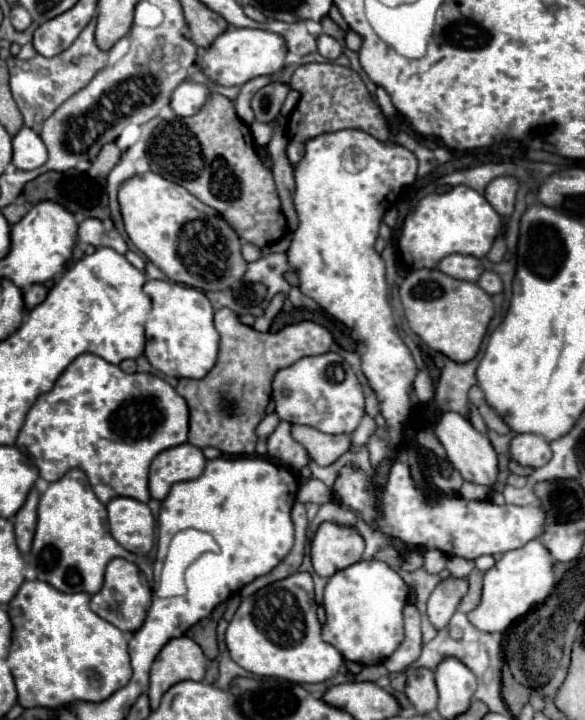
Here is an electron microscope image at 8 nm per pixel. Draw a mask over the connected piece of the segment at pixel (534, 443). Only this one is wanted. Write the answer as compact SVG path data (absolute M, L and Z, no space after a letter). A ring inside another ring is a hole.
M516 435L510 441L510 457L514 461L518 461L522 467L542 467L550 461L552 451L548 441L544 441L540 435Z

